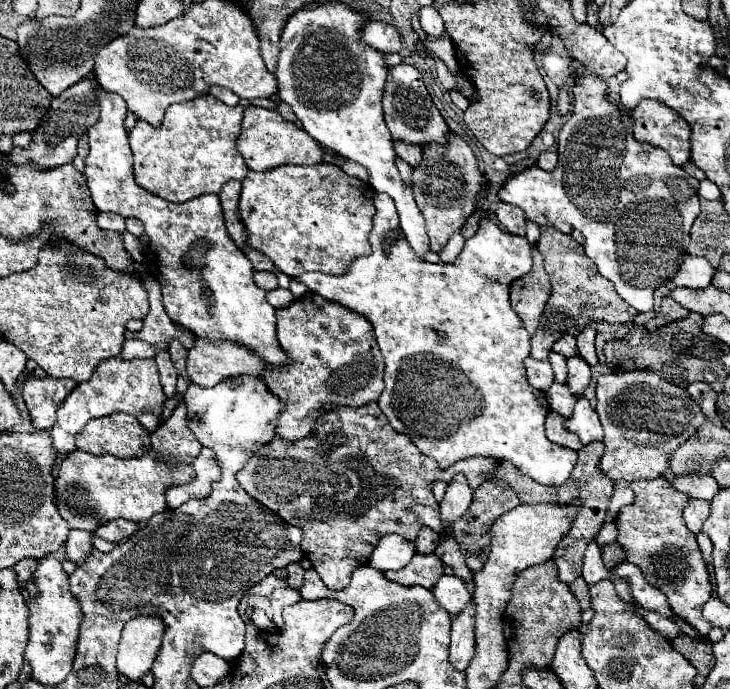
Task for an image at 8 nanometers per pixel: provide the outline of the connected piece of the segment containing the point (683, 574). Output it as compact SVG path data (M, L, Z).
M665 478L637 480L631 484L631 488L635 492L635 502L621 508L615 520L619 528L617 542L625 548L627 562L637 564L647 582L665 592L667 602L677 616L685 618L701 636L707 636L711 624L705 622L701 608L711 596L711 582L697 540L685 526L681 514L689 502L689 496L675 492Z

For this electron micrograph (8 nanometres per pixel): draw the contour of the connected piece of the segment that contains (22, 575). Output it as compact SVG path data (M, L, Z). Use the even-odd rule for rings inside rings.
M25 558L19 564L15 564L15 574L17 574L19 588L25 588L25 582L33 578L35 568L37 568L37 560L33 560L33 558Z

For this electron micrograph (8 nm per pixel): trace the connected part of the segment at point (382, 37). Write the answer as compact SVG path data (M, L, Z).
M365 22L361 26L361 38L371 48L377 48L379 52L399 52L401 50L401 36L399 32L387 24L387 22Z

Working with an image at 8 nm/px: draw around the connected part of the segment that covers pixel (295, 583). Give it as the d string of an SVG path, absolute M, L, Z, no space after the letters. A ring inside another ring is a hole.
M289 564L287 566L287 584L295 590L299 590L303 586L303 574L305 570L299 564Z

